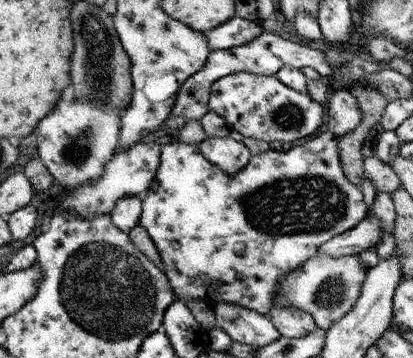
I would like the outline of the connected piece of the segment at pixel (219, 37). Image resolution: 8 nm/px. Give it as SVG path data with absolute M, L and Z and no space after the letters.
M234 16L218 28L206 32L206 41L211 43L212 50L230 49L234 46L246 45L264 33L260 23Z

